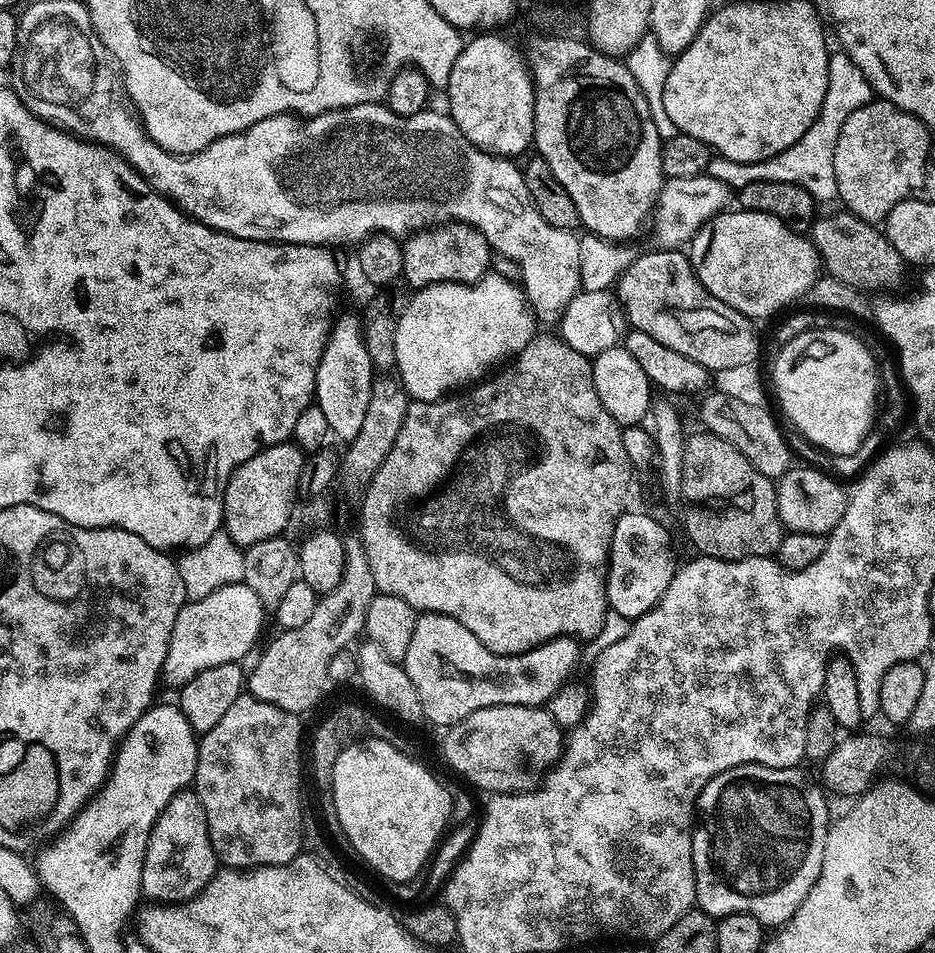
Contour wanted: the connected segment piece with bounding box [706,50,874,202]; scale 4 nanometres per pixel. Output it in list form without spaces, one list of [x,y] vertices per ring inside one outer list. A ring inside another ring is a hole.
[[[836,50],[828,58],[828,85],[826,98],[822,98],[822,110],[818,110],[818,118],[782,154],[774,154],[774,158],[766,158],[762,162],[747,164],[734,162],[719,154],[713,155],[709,162],[707,175],[727,185],[730,190],[739,190],[742,186],[750,186],[750,182],[794,182],[802,186],[817,202],[835,201],[838,197],[838,178],[834,178],[834,146],[838,146],[838,134],[842,134],[842,126],[854,110],[866,106],[874,99],[870,82],[866,82],[866,74],[858,70],[845,52]]]

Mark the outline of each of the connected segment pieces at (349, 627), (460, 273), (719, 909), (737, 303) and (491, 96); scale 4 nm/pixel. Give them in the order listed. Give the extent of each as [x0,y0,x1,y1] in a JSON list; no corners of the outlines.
[[246,542,377,714],[402,221,492,290],[692,764,830,926],[686,210,822,322],[446,34,534,158]]

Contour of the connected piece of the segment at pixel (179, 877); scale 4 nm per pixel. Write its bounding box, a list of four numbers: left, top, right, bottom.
[143,790,218,902]

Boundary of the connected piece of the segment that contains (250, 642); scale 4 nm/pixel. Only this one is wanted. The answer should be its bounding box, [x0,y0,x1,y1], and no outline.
[162,582,266,686]

